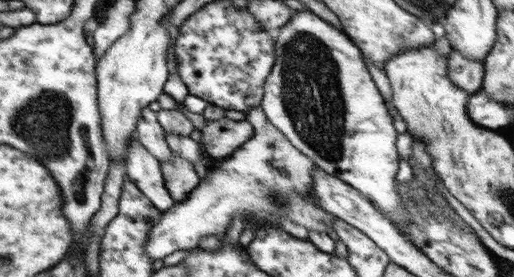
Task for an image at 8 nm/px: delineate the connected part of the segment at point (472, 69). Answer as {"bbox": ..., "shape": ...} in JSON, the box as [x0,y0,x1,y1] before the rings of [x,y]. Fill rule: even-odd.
{"bbox":[447,50,484,95],"shape":[[[452,50],[447,59],[447,74],[457,88],[462,88],[470,95],[482,90],[484,77],[483,62],[471,60],[456,50]]]}

